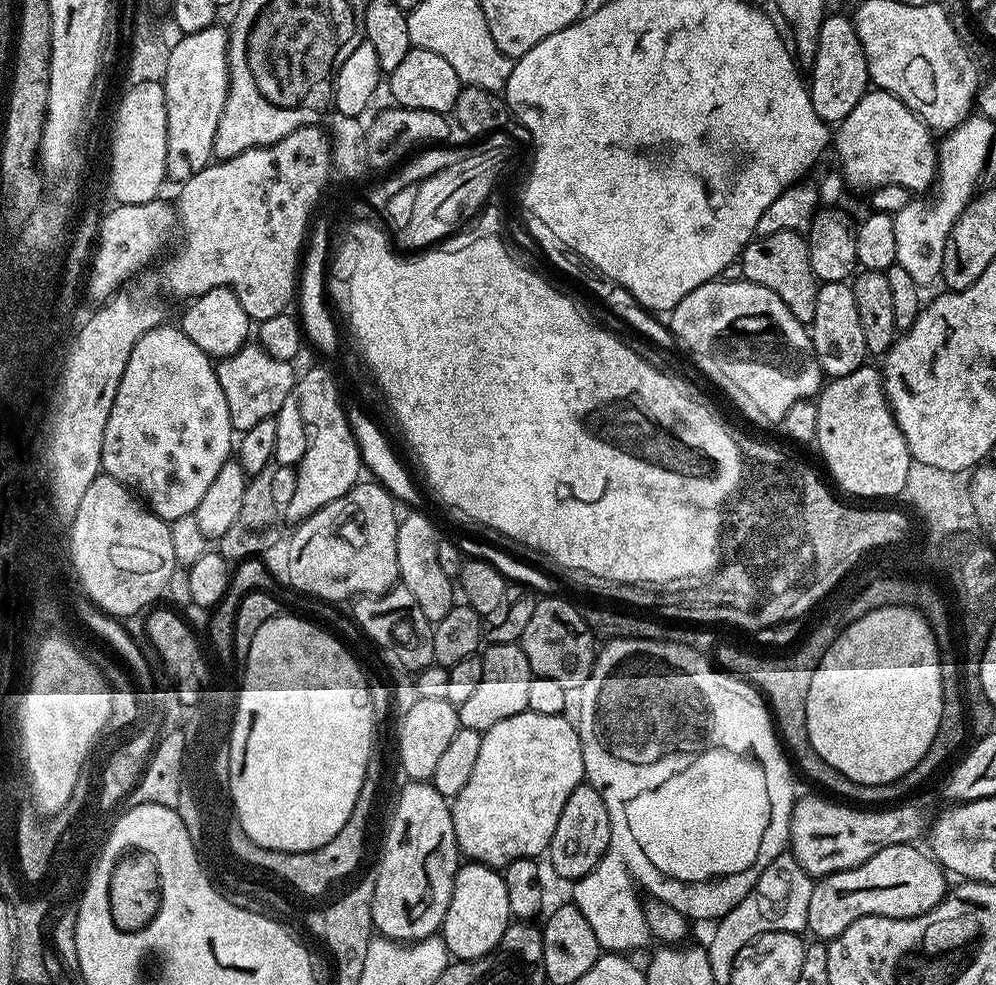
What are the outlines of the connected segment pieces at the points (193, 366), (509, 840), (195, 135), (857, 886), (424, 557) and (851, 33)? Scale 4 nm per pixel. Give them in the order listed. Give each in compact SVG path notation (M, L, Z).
M165 322L159 328L150 330L138 338L134 350L130 350L130 362L126 362L126 370L122 374L122 382L118 382L118 394L114 398L114 406L110 406L110 418L106 418L106 426L102 434L102 458L100 467L103 475L113 476L118 482L122 482L127 488L146 505L149 512L153 512L158 518L169 522L191 516L195 513L198 502L202 502L202 494L210 487L210 482L218 478L218 470L222 470L224 464L229 463L234 452L234 429L230 422L230 410L226 407L226 394L222 394L222 386L218 386L218 378L213 361L186 338L186 334L178 326L170 326Z
M519 712L514 718L502 718L498 726L490 726L490 730L482 733L478 763L470 774L470 782L451 801L456 841L469 861L502 870L518 858L536 858L539 852L547 853L566 798L585 779L580 733L577 725L566 717Z
M220 26L189 32L178 46L169 48L166 74L162 81L166 94L166 170L169 181L183 182L198 170L213 163L214 134L218 130L218 118L226 106L228 93L228 33Z
M910 844L886 846L862 866L819 877L810 896L807 931L813 932L817 941L827 942L863 916L912 918L938 907L950 888L944 881L946 872L927 851L918 849Z
M412 510L408 517L403 517L398 526L398 570L400 571L399 583L410 594L414 594L414 599L418 602L422 614L433 626L442 618L446 618L446 613L452 609L454 597L453 577L442 570L441 563L438 562L438 546L440 540L436 536L436 528L432 525L432 520L428 516L423 516L420 512Z
M825 15L820 33L818 34L818 50L815 60L811 61L812 84L810 80L810 95L812 109L825 125L836 126L841 120L858 106L858 102L869 91L866 54L863 52L862 42L858 38L858 30L853 24L853 17Z

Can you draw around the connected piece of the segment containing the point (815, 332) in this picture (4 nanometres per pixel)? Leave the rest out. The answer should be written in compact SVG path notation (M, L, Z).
M829 280L819 285L810 335L825 377L845 376L865 367L868 351L862 338L862 322L858 322L858 306L852 297L851 287L846 286L845 281Z

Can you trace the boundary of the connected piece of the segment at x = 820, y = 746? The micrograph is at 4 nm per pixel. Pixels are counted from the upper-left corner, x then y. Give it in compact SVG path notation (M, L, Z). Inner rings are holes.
M906 604L875 608L866 613L865 616L855 617L851 623L852 625L841 636L839 633L838 639L833 643L832 657L819 665L818 670L814 670L814 678L810 681L810 694L806 694L806 730L810 734L810 746L814 746L816 753L827 764L834 766L834 770L846 774L846 778L870 786L889 784L902 778L910 770L914 770L914 766L918 766L918 762L922 762L922 758L926 754L926 750L930 750L930 746L938 734L938 726L944 718L944 689L946 685L940 669L942 655L940 656L940 648L936 645L938 637L932 627L928 625L927 616L917 608Z

